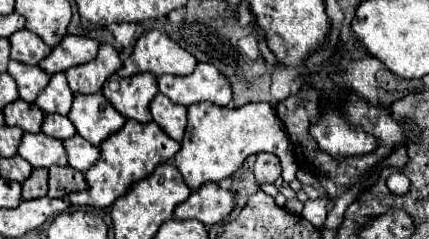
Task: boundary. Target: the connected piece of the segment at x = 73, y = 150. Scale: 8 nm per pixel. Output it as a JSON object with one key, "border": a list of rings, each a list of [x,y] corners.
{"border":[[[79,135],[65,139],[63,145],[65,145],[67,157],[69,157],[69,165],[81,173],[85,173],[99,159],[99,147],[91,145],[89,141],[85,141]]]}

